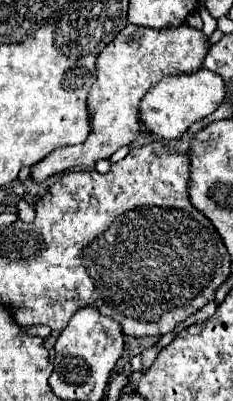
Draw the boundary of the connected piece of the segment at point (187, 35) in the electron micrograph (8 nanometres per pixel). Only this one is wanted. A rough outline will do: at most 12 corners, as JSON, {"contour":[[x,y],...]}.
{"contour":[[128,24],[98,56],[92,126],[32,168],[92,168],[140,130],[138,102],[164,76],[202,68],[188,24]]}

